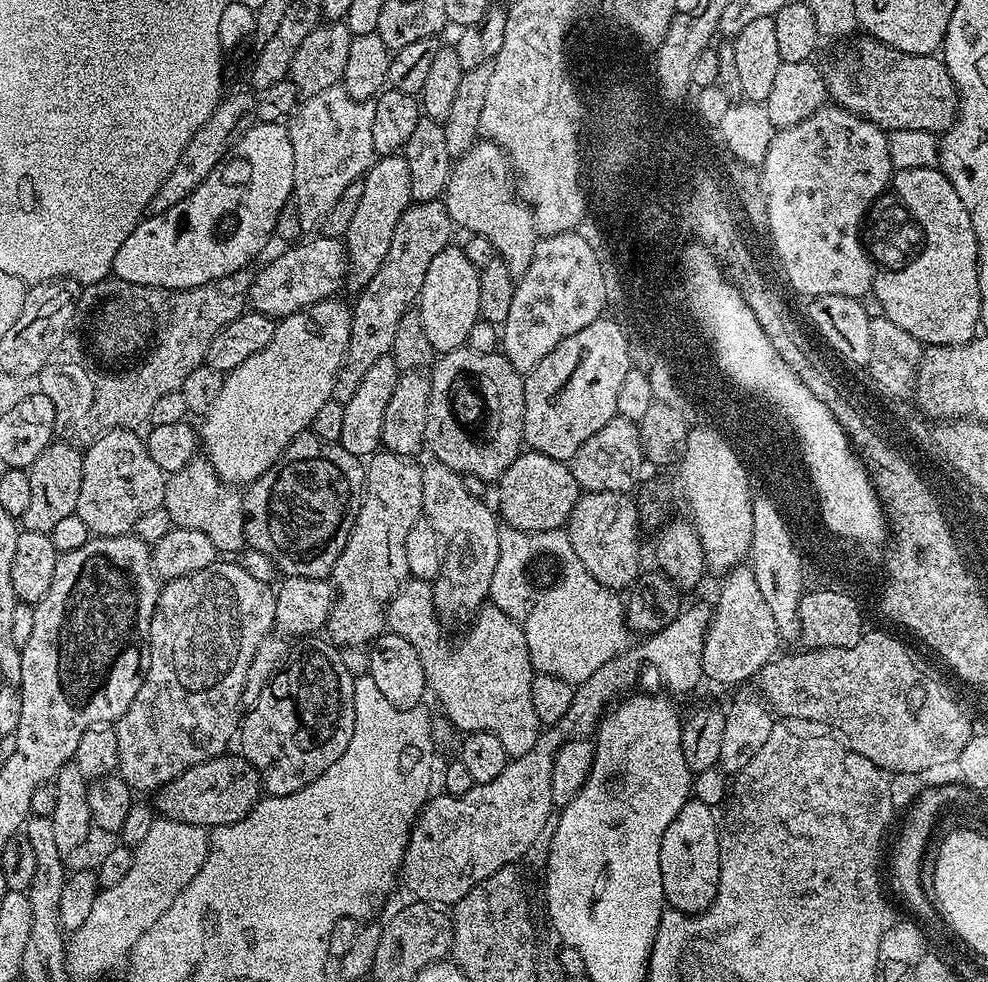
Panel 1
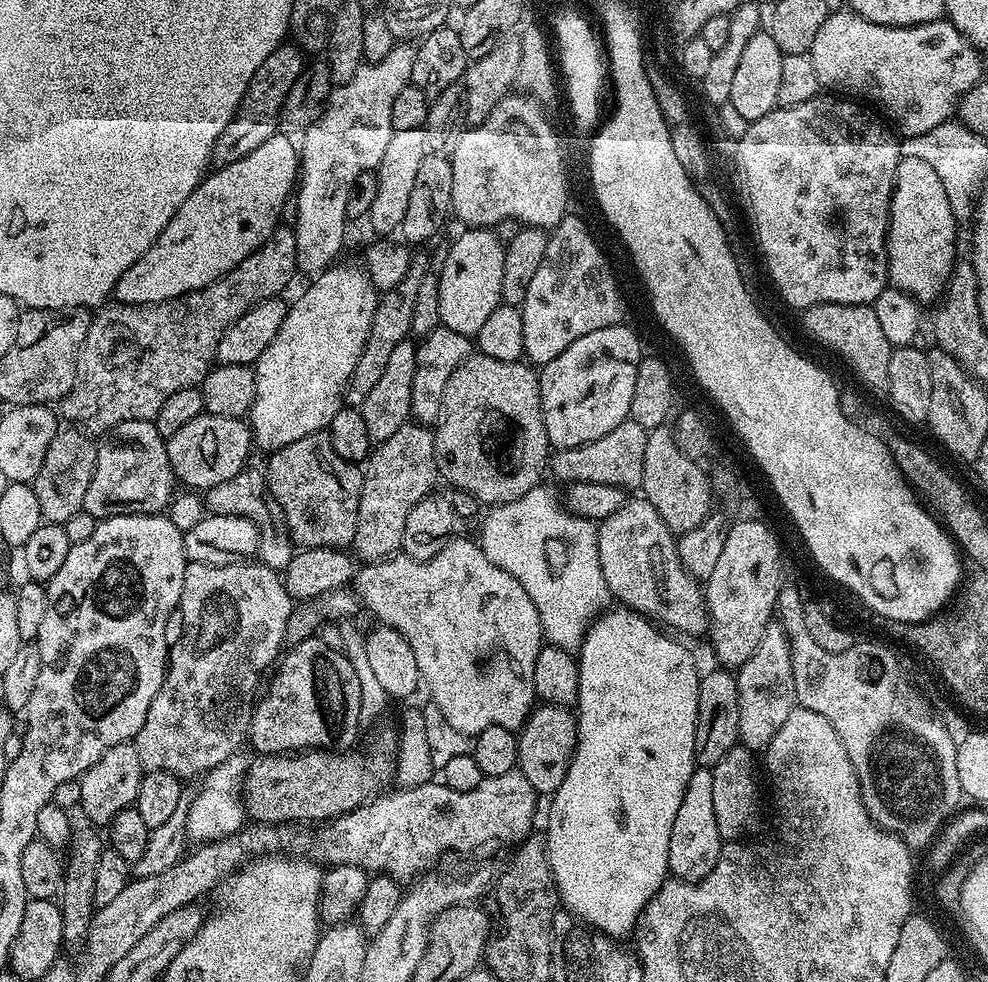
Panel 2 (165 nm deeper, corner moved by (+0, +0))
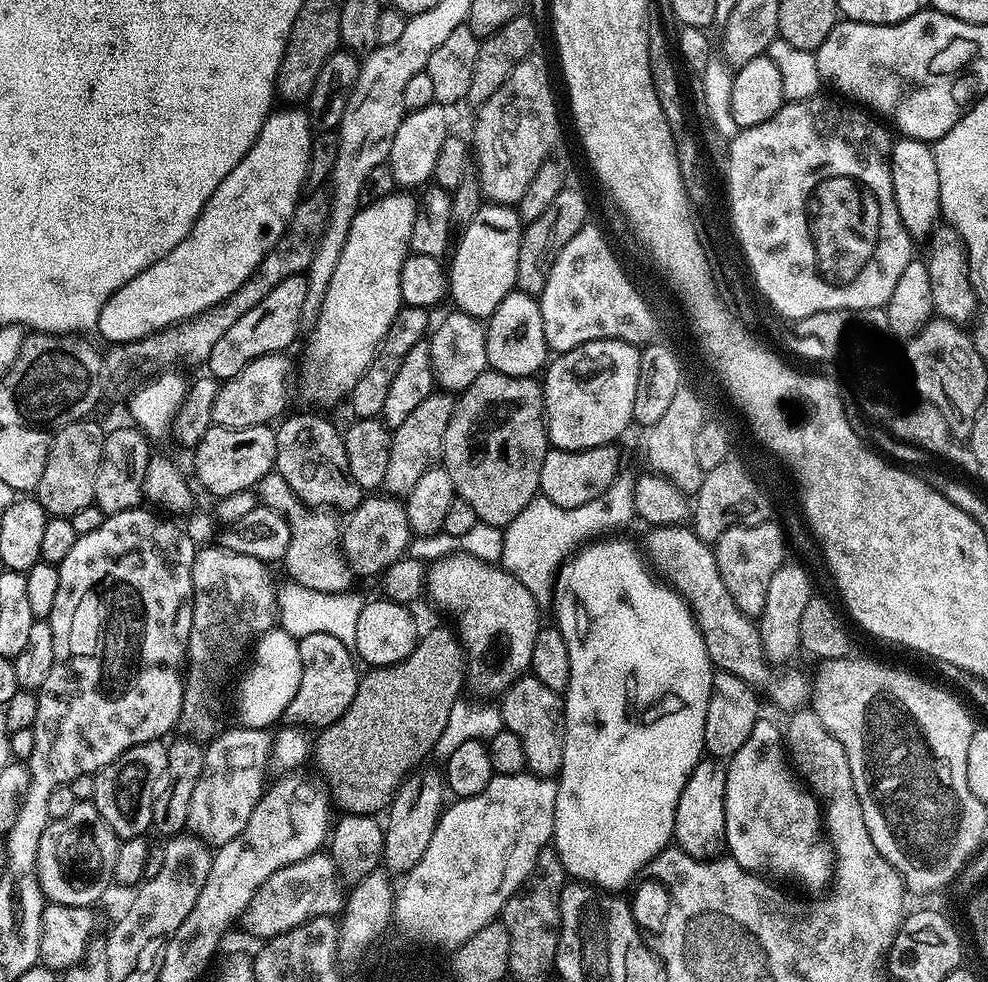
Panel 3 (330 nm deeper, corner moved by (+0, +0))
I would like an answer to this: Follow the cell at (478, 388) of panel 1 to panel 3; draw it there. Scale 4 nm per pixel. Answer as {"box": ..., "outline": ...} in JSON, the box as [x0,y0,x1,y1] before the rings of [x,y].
{"box":[442,370,549,529],"outline":[[[486,370],[470,382],[466,391],[455,397],[450,426],[446,426],[442,467],[450,474],[457,497],[474,506],[480,522],[505,529],[540,492],[542,462],[546,462],[549,447],[541,381],[531,376],[511,376]]]}

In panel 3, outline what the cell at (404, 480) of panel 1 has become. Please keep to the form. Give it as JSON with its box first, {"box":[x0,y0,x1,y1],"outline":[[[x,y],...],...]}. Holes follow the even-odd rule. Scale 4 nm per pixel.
{"box":[382,394,454,498],"outline":[[[433,394],[421,402],[402,422],[402,426],[391,429],[392,445],[390,462],[386,465],[386,478],[382,485],[385,493],[396,498],[407,497],[414,490],[414,484],[426,470],[430,470],[444,455],[446,426],[450,426],[450,414],[454,400],[448,394]],[[440,395],[440,396],[439,396]]]}

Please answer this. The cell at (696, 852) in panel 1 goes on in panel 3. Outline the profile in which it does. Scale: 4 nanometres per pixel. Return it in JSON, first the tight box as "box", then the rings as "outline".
{"box":[674,758,727,860],"outline":[[[715,758],[701,759],[700,764],[688,776],[686,786],[682,786],[682,798],[678,798],[678,810],[674,814],[675,847],[680,848],[695,860],[714,860],[725,855],[726,842],[726,774],[727,767]]]}

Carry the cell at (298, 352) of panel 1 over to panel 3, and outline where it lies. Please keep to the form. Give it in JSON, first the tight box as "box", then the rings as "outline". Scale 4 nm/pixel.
{"box":[300,194,418,404],"outline":[[[393,194],[373,204],[363,205],[356,213],[354,222],[350,222],[348,237],[342,246],[342,258],[338,258],[338,266],[334,266],[330,286],[326,289],[326,298],[322,298],[322,310],[316,324],[307,333],[308,345],[300,360],[300,392],[308,404],[336,404],[343,396],[344,399],[351,397],[358,378],[362,378],[366,366],[370,366],[380,349],[382,338],[386,338],[390,322],[394,322],[401,310],[400,271],[404,259],[410,255],[408,239],[414,230],[418,207],[417,201],[408,196],[411,195]]]}

